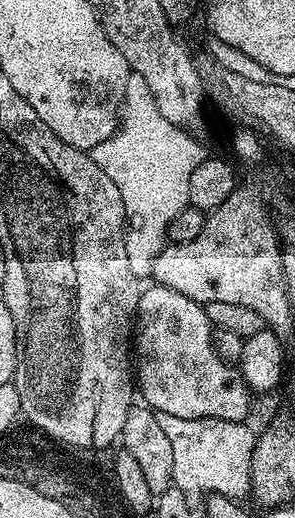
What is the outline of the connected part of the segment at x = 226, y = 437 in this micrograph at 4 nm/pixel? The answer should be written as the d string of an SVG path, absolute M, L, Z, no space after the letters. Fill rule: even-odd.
M159 415L161 429L173 445L173 484L187 495L224 495L227 499L242 500L251 489L251 458L255 449L256 432L247 431L246 422L234 423L228 419L186 419L172 415Z

